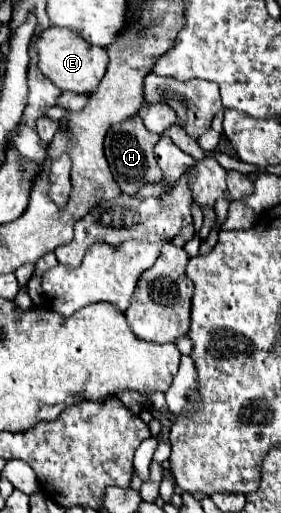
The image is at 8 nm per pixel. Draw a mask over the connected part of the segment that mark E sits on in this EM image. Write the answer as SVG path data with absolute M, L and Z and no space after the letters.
M49 27L37 41L39 51L39 69L45 77L49 77L59 89L73 93L93 93L107 71L107 51L103 47L87 45L83 37L77 33L69 33L69 29Z

